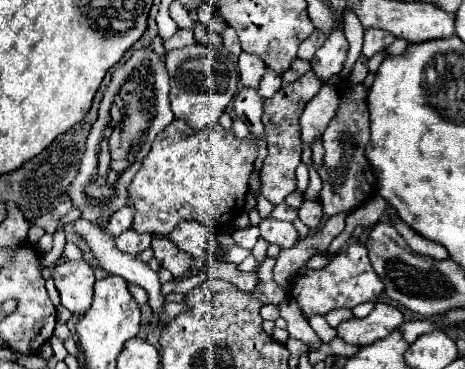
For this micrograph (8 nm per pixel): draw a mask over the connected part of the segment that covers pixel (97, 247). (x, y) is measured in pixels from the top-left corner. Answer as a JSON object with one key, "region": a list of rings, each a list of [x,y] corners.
{"region":[[[75,220],[73,222],[75,232],[89,244],[95,258],[101,262],[101,266],[117,276],[123,276],[127,282],[135,282],[148,293],[148,303],[159,316],[163,314],[165,296],[161,294],[161,284],[157,278],[157,272],[153,272],[147,262],[141,262],[137,256],[125,256],[123,252],[117,252],[113,248],[113,238],[105,236],[97,224],[89,224],[87,220]]]}

